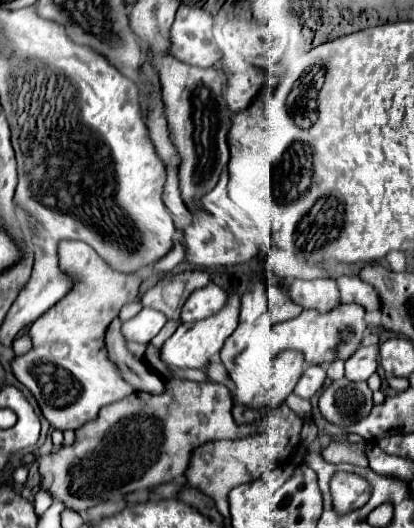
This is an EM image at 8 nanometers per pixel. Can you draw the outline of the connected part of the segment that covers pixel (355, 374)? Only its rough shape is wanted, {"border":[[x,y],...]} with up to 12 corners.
{"border":[[379,345],[359,347],[345,361],[351,381],[365,381],[377,371]]}

